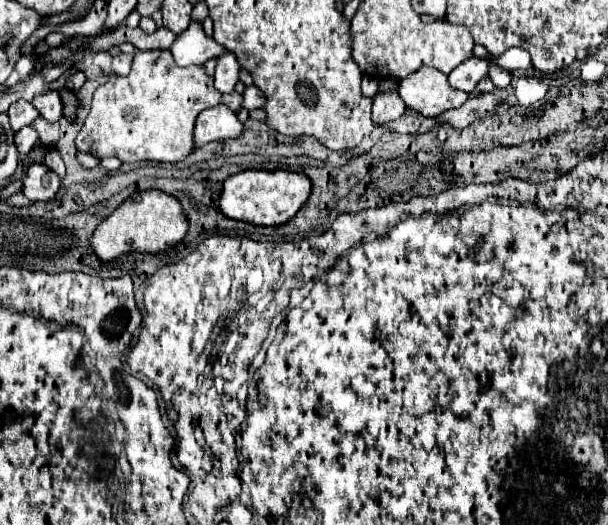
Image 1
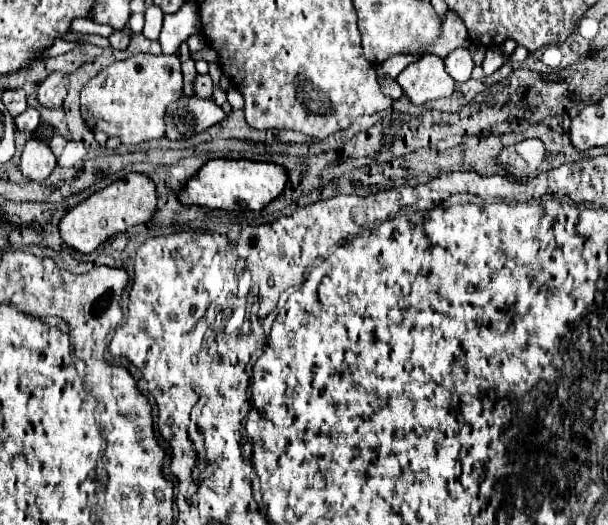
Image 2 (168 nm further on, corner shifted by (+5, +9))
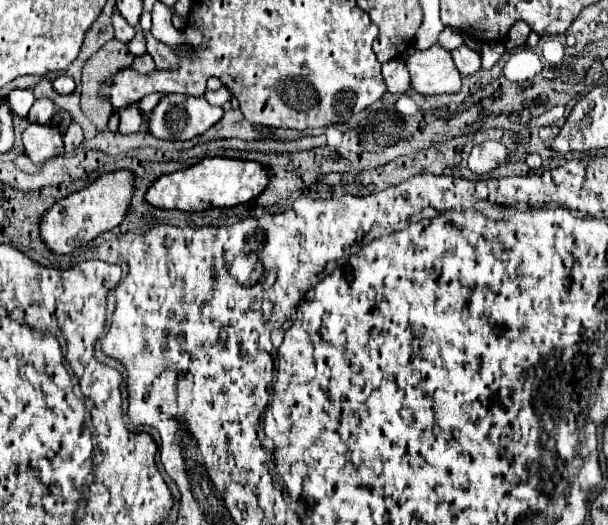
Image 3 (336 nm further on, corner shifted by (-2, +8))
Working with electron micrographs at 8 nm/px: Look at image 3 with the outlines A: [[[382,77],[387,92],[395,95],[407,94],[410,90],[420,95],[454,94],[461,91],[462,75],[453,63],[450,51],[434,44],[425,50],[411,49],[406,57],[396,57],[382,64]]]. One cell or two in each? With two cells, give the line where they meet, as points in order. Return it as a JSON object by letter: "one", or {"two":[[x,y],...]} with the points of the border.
{"A":{"two":[[405,57],[404,62],[409,73],[410,89]]}}

